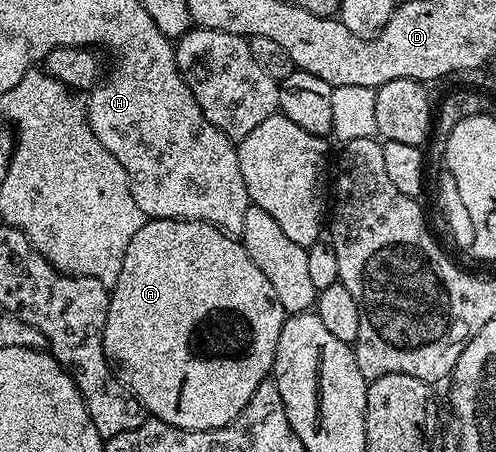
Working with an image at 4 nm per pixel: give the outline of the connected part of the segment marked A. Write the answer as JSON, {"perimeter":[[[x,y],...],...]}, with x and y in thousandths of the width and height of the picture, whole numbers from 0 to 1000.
{"perimeter":[[[294,485],[282,507],[274,507],[274,524],[258,533],[258,560],[250,560],[250,586],[242,586],[242,613],[234,613],[234,631],[220,637],[222,673],[218,701],[206,739],[206,781],[212,801],[242,832],[254,858],[286,889],[288,912],[308,925],[331,931],[355,949],[409,954],[460,940],[500,896],[508,869],[550,823],[556,763],[565,754],[565,728],[581,704],[565,675],[565,657],[556,657],[556,639],[548,639],[548,622],[532,613],[524,586],[508,577],[494,546],[470,518],[446,511],[411,489],[393,485]]]}

